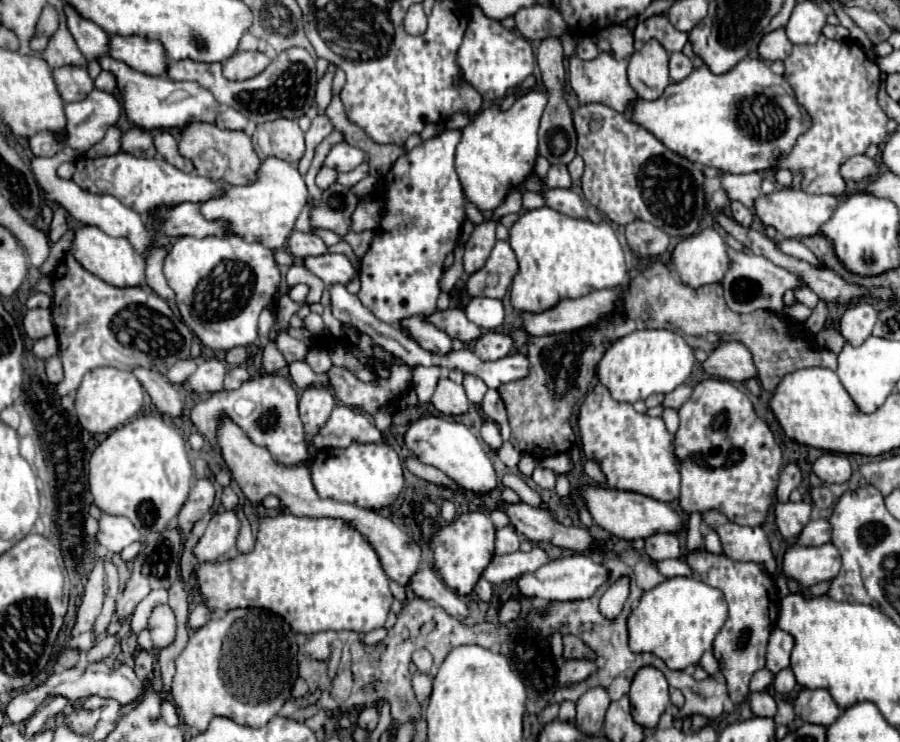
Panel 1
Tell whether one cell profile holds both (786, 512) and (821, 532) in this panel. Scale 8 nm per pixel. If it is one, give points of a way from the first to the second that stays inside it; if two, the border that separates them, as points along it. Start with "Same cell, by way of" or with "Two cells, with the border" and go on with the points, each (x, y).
Two cells, with the border (796, 540), (800, 536), (800, 533), (802, 533), (802, 529), (804, 529), (804, 527), (813, 518)

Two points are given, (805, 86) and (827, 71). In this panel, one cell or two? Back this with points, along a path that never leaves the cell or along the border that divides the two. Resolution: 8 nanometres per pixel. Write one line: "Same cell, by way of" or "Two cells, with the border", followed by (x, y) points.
Same cell, by way of (809, 80)

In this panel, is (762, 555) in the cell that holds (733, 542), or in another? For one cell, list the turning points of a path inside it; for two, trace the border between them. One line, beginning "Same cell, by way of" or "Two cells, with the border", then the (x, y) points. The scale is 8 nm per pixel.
Same cell, by way of (747, 540), (750, 549)

